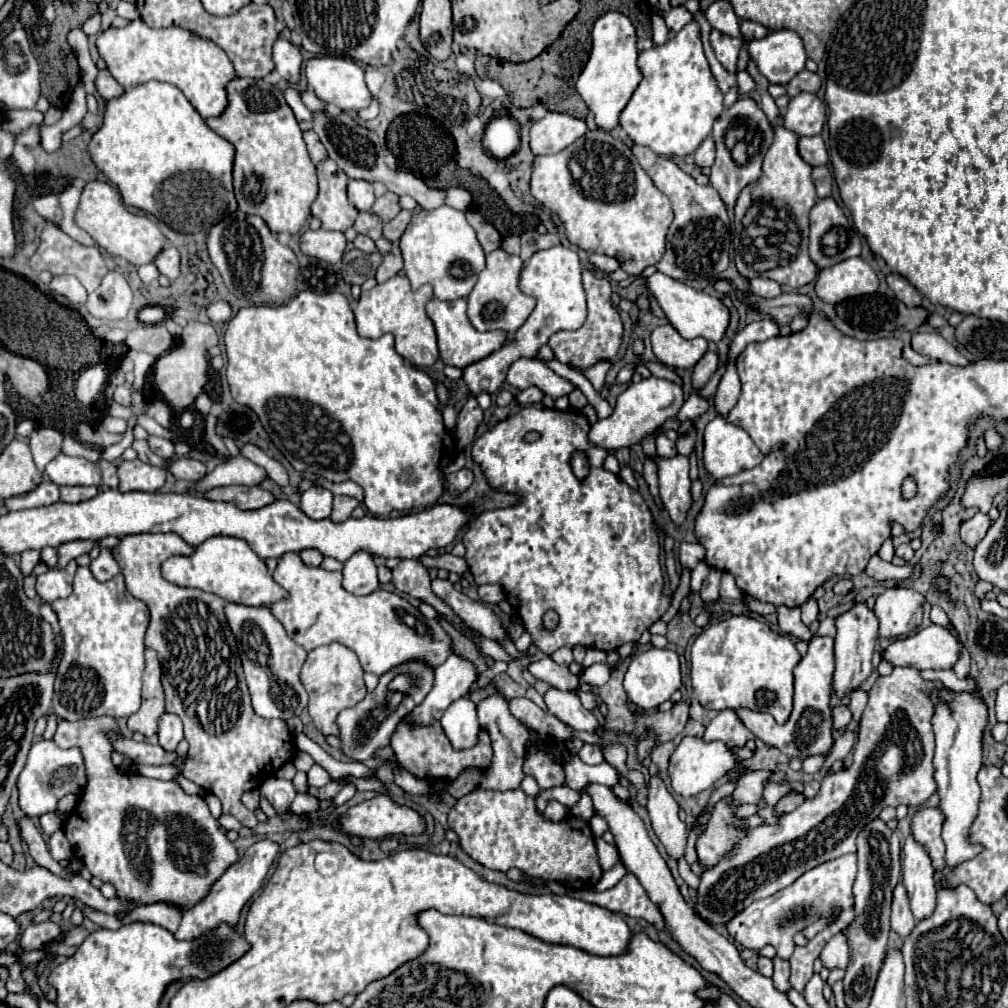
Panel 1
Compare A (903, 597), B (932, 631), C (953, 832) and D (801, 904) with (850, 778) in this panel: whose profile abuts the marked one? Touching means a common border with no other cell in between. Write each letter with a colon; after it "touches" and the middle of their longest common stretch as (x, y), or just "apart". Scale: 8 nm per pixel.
A: apart
B: touches (907, 666)
C: touches (933, 733)
D: touches (789, 884)

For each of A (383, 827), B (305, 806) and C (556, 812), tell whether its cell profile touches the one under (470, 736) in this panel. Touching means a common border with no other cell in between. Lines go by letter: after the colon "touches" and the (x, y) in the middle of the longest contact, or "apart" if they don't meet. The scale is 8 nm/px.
A: apart
B: apart
C: apart

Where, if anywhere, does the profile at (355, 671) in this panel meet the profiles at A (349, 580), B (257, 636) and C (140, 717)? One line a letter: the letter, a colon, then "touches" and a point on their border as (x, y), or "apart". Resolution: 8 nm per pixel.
A: apart
B: touches (302, 682)
C: apart

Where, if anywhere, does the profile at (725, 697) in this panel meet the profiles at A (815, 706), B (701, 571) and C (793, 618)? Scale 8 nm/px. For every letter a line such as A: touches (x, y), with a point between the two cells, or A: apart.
A: touches (769, 712)
B: apart
C: touches (788, 635)

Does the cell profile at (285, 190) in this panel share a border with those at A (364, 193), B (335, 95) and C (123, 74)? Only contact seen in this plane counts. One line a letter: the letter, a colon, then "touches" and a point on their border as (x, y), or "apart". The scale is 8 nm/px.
A: apart
B: apart
C: touches (226, 99)

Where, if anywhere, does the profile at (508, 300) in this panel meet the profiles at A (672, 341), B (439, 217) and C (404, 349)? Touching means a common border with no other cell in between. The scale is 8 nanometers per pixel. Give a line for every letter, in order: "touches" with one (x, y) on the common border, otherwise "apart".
A: apart
B: touches (478, 275)
C: apart

